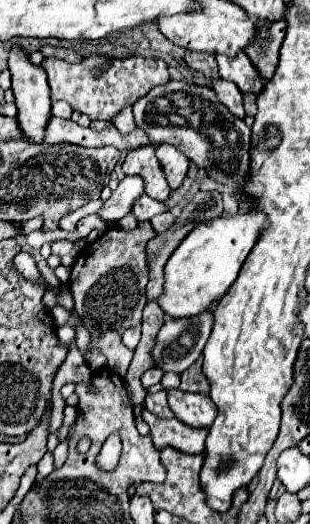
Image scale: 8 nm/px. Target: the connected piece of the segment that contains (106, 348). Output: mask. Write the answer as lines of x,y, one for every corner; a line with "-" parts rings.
106,332
102,336
92,334
92,340
100,348
100,352
107,358
108,368
124,378
130,362
134,356
134,350
126,348
120,340
120,332

